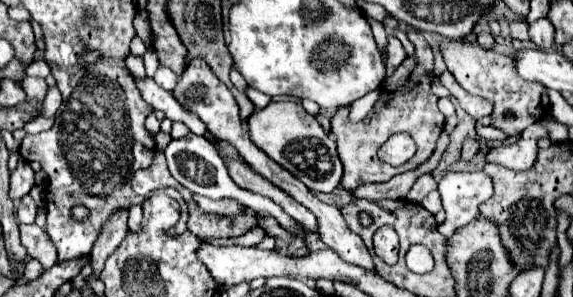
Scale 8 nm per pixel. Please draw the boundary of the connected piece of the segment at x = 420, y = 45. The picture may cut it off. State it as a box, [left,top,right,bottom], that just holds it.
[330,30,444,190]

